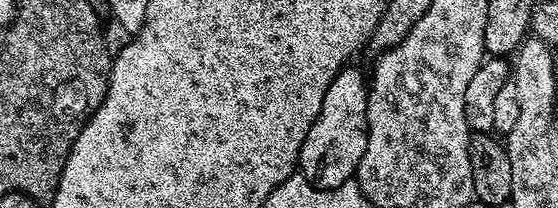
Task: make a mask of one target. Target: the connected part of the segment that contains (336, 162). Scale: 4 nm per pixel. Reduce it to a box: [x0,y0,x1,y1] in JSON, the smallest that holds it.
[297,69,370,190]

